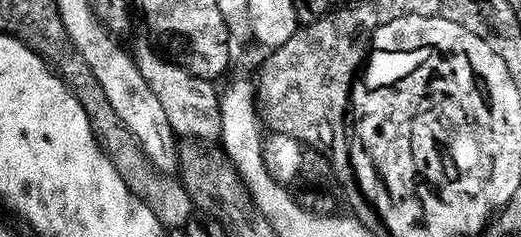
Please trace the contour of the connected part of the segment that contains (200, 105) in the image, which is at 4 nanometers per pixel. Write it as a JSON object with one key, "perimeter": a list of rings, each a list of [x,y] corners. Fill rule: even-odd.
{"perimeter":[[[140,38],[138,43],[143,46],[143,66],[140,67],[148,86],[158,98],[162,108],[167,111],[167,119],[173,130],[195,129],[201,139],[209,138],[212,133],[222,127],[221,100],[219,91],[212,82],[203,80],[188,68],[181,68],[169,63],[156,53],[154,44],[148,38]]]}

